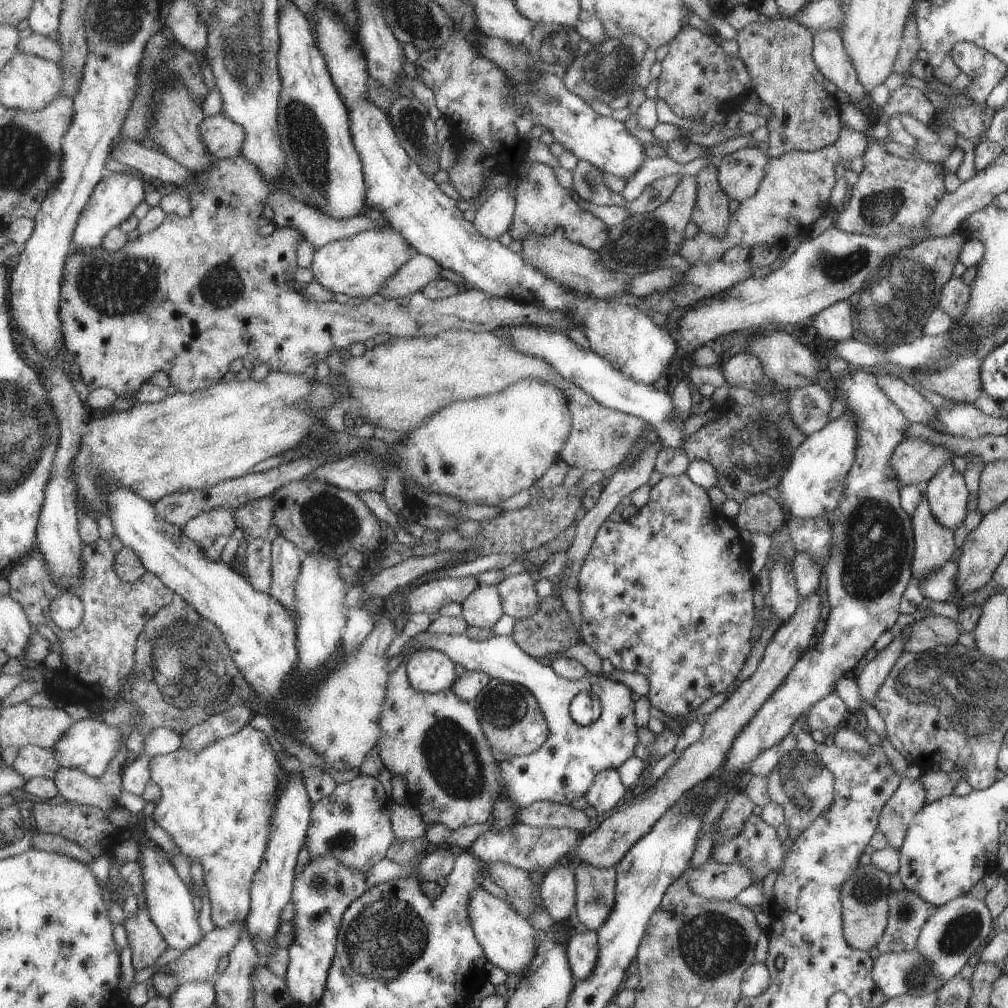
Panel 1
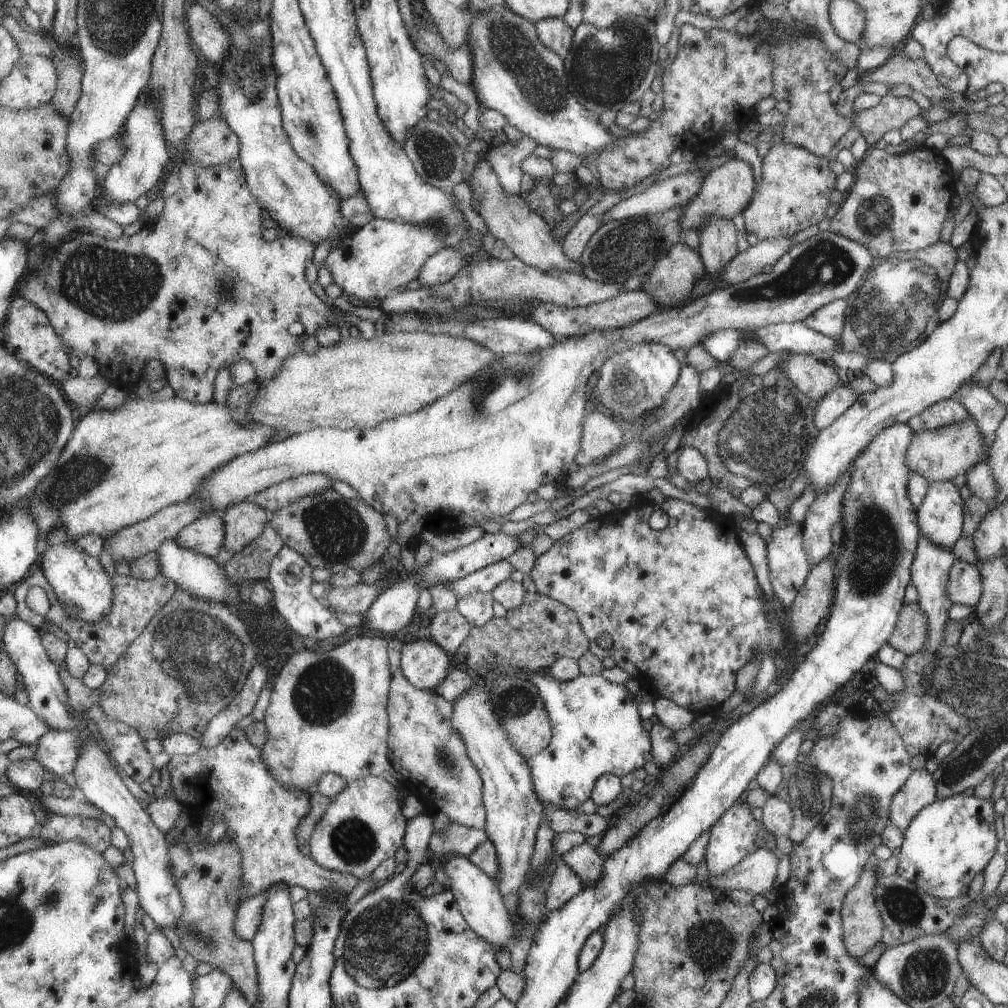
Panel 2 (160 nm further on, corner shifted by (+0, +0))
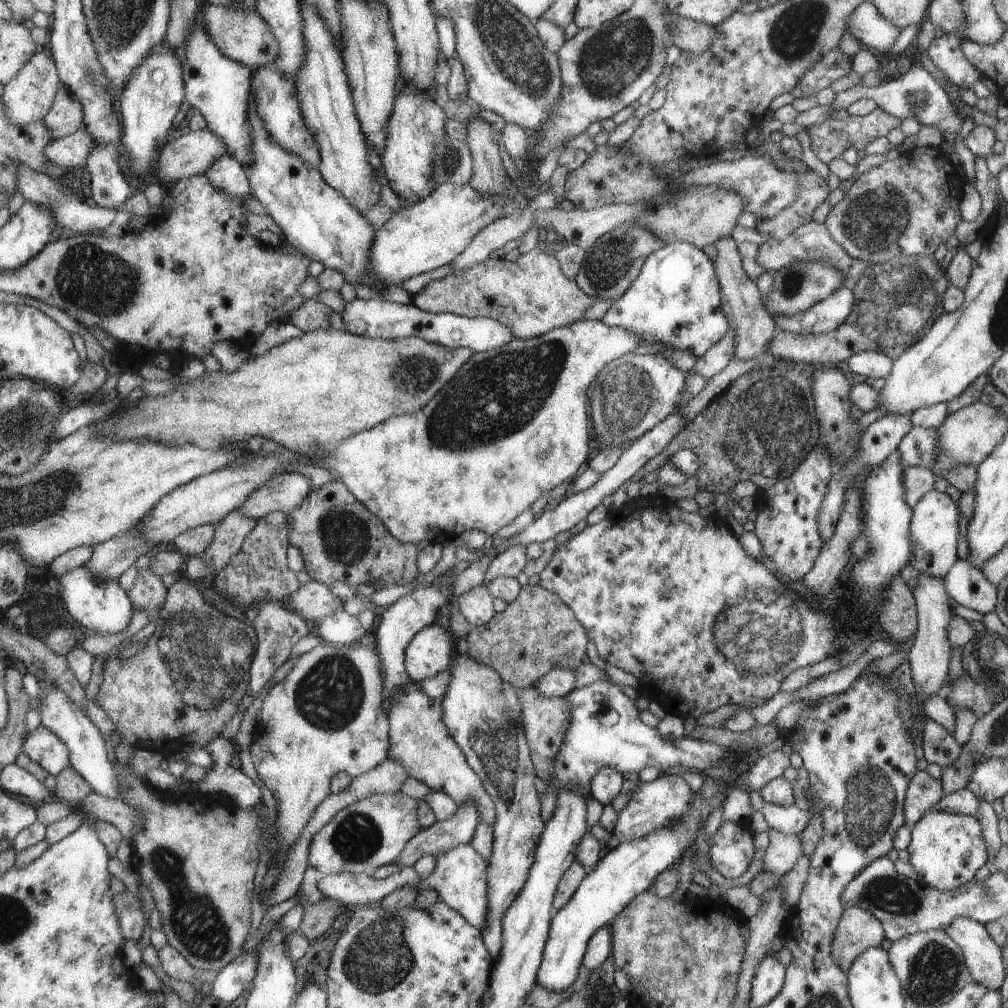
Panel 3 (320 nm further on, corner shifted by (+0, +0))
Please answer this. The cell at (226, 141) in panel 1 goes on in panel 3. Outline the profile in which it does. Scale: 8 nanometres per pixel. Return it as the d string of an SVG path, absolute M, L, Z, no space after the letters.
M209 128L192 131L164 146L159 178L177 183L208 172L208 168L229 153L226 141Z

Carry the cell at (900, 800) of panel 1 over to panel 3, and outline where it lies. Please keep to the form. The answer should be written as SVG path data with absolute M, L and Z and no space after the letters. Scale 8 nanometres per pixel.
M926 769L919 770L910 781L906 792L906 823L916 825L945 795L941 779L934 778Z

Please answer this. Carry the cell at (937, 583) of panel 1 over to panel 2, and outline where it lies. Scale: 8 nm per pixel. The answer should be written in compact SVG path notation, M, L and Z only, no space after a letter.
M959 559L954 561L948 584L951 601L975 607L981 600L982 586L981 571L976 564Z

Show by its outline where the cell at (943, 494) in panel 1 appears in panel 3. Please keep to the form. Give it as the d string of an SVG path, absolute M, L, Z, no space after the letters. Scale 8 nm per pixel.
M932 489L927 492L916 506L913 506L912 521L910 521L910 536L913 555L909 560L914 573L944 578L949 574L960 558L957 556L958 505L954 504L947 493Z

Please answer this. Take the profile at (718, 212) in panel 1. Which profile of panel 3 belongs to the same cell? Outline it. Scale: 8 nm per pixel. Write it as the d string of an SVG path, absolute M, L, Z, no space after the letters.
M731 236L722 237L718 240L717 250L718 256L716 256L714 262L717 266L717 274L721 284L724 310L729 318L730 326L735 332L734 359L748 360L762 356L778 326L769 308L765 305L755 280L752 280L743 269L742 257L737 249L737 242Z

